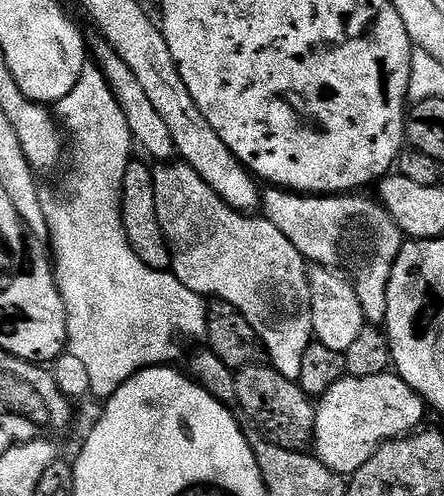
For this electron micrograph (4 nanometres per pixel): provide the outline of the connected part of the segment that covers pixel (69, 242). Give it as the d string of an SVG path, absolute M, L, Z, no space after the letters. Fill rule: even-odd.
M88 62L84 66L81 70L81 78L77 78L77 86L73 86L73 90L69 90L69 94L65 94L65 98L61 98L58 104L54 105L53 112L64 133L69 137L69 156L71 152L71 173L67 176L67 196L61 197L60 200L48 199L45 204L49 245L51 244L52 250L55 251L55 256L53 255L55 281L59 287L61 298L65 302L65 314L67 315L66 351L85 365L86 371L89 373L89 382L91 383L90 395L92 397L96 396L99 402L106 402L126 380L133 378L141 370L167 366L175 362L175 359L179 356L179 351L183 348L183 340L202 341L207 334L207 309L209 304L204 297L198 296L193 290L189 290L189 286L182 284L174 272L170 270L158 272L149 266L145 266L145 262L141 262L141 258L137 258L137 254L133 254L133 250L129 246L127 235L123 229L123 210L121 205L123 203L125 170L133 162L133 156L131 156L133 141L131 139L131 131L129 130L129 122L125 122L125 113L122 112L121 106L117 106L117 98L113 98L113 90L109 86L105 74L99 69L98 64Z

